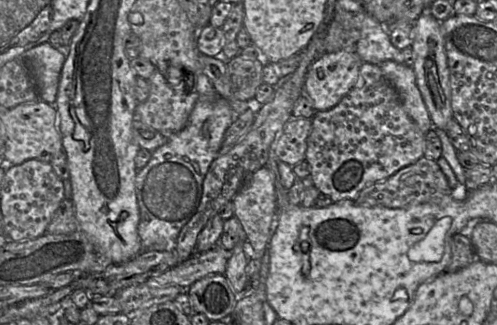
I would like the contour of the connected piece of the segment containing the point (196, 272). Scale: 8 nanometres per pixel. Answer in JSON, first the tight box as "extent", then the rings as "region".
{"extent":[148,244,232,290],"region":[[[220,244],[211,249],[194,253],[189,259],[168,271],[148,278],[150,287],[179,286],[187,290],[196,281],[213,275],[225,275],[227,263],[232,253]]]}

